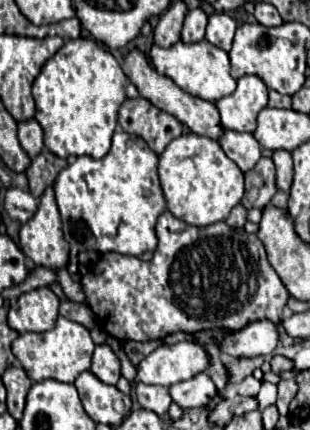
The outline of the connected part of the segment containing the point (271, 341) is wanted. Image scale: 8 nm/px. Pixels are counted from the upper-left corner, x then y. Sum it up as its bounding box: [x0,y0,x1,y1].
[220,319,278,357]

